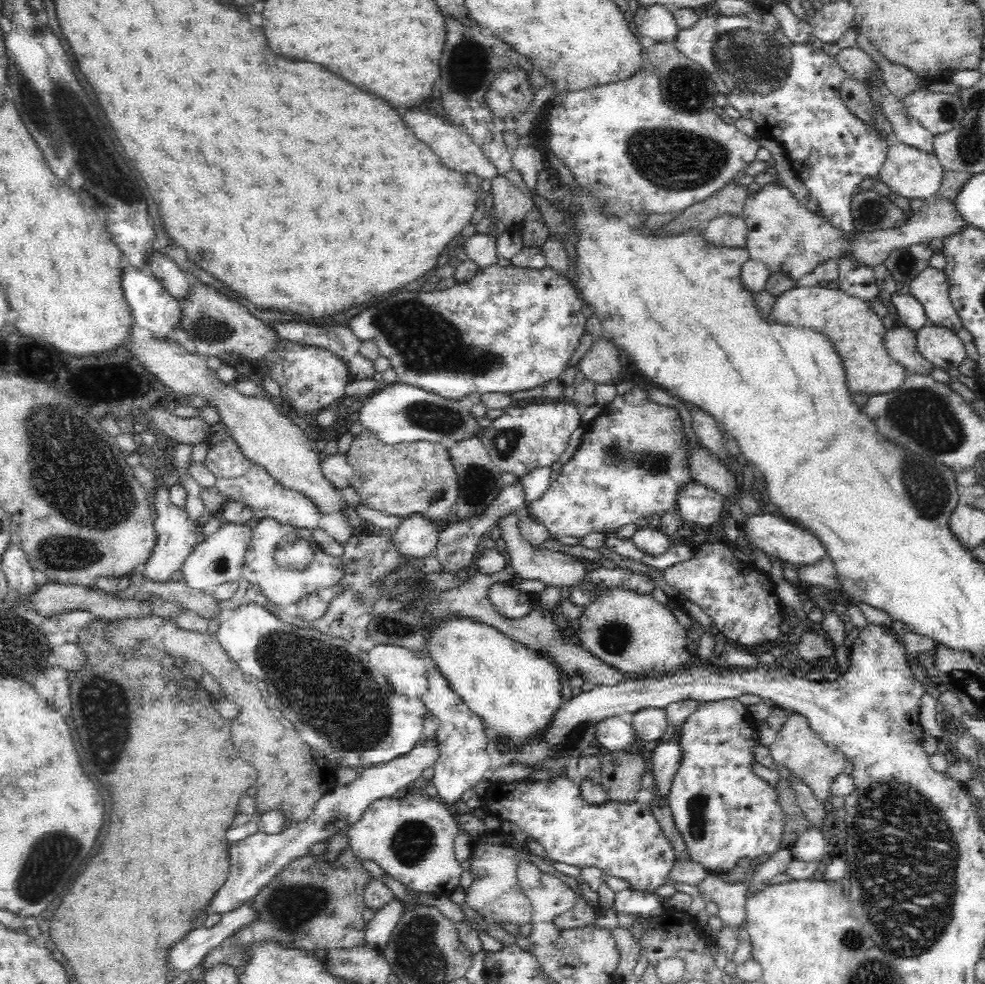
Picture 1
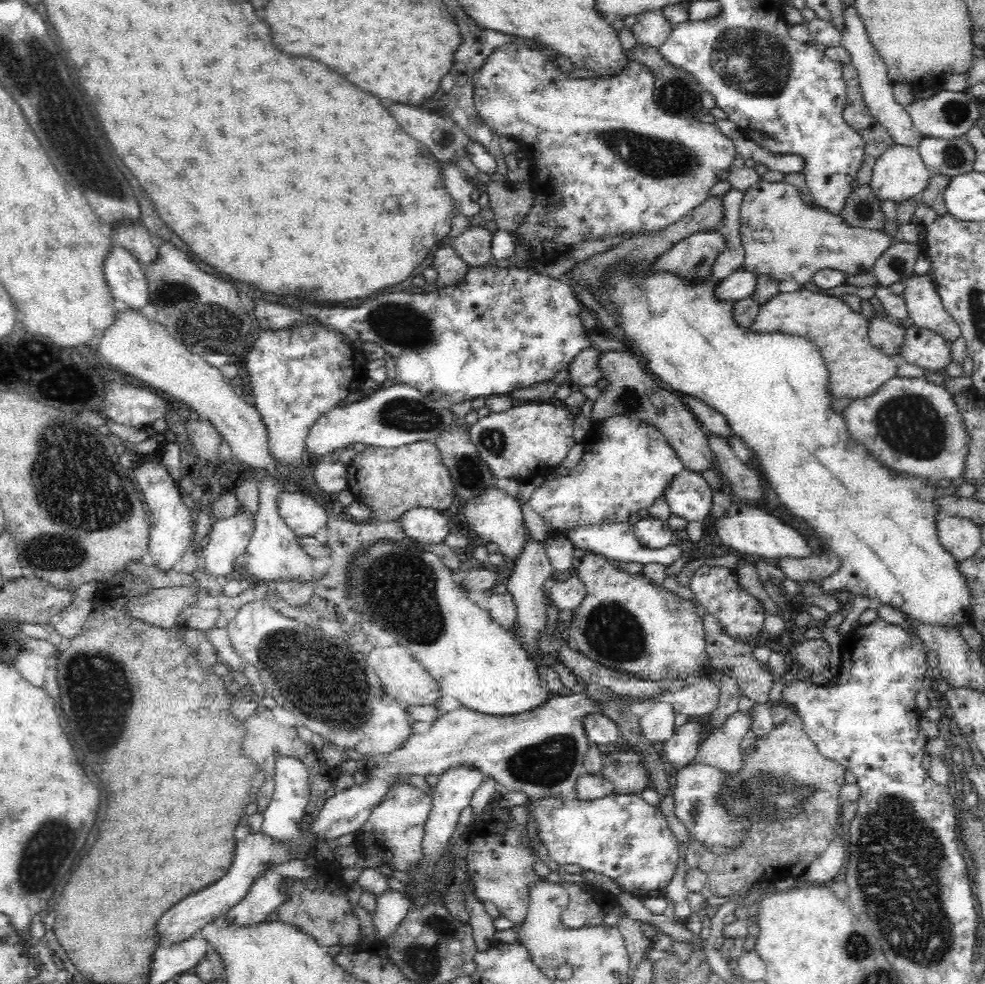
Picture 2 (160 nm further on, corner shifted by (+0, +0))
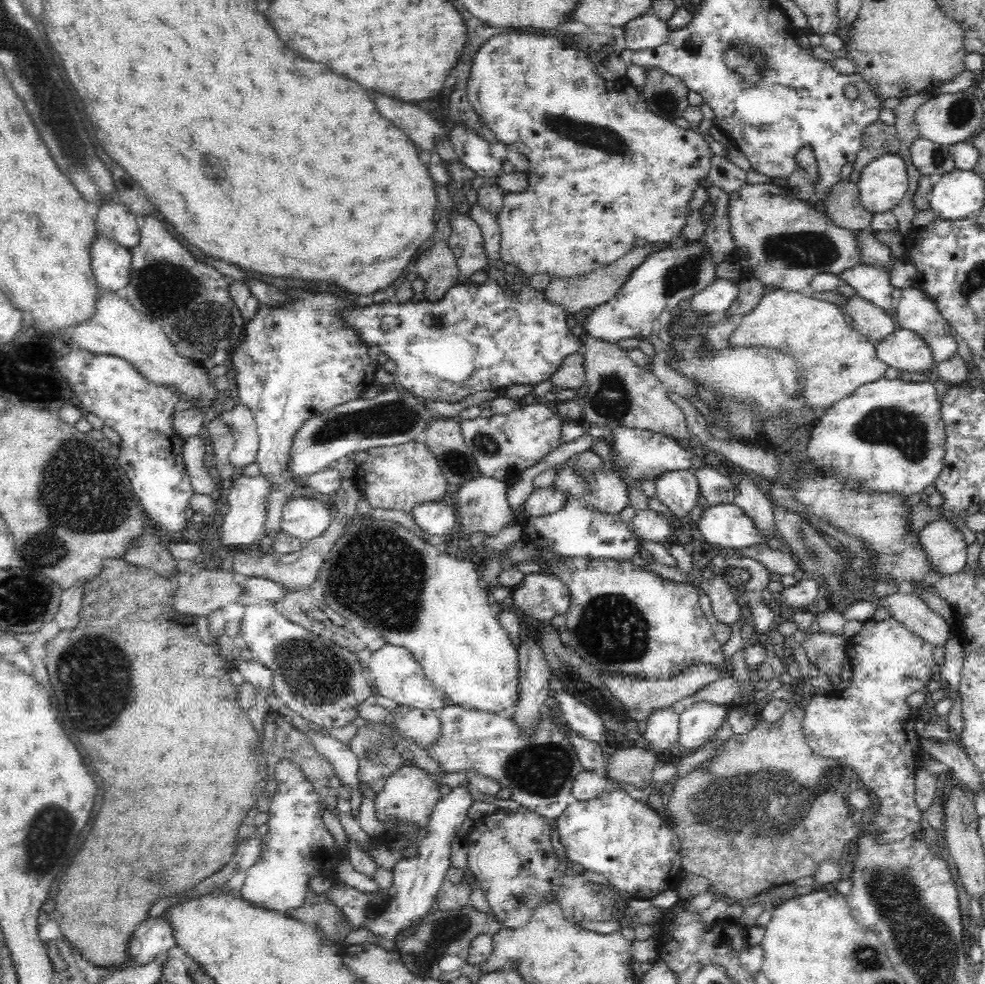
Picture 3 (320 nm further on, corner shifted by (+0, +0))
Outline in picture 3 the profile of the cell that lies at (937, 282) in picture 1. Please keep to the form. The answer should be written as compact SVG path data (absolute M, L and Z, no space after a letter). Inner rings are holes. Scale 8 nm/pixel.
M918 286L901 289L896 312L900 328L915 330L932 347L934 362L942 362L957 351L953 328Z

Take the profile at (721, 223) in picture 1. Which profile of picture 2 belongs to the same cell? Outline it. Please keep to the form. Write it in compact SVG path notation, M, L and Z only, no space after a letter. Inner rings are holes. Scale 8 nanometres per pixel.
M719 227L696 231L676 243L652 263L656 269L668 270L686 279L703 279L715 258L726 250L728 242Z

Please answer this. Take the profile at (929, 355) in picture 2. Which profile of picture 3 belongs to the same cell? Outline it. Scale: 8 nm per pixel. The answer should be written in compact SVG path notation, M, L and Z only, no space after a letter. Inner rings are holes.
M899 328L876 344L880 360L899 371L925 372L934 366L932 347L915 330Z

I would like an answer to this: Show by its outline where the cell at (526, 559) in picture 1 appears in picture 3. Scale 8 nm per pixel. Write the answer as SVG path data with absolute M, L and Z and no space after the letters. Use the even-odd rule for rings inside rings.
M483 475L480 478L464 482L457 492L458 509L455 511L457 524L472 534L480 532L486 538L490 538L490 536L498 536L508 526L519 523L517 514L508 503L508 494L506 492L508 492L508 485L504 481L486 478Z

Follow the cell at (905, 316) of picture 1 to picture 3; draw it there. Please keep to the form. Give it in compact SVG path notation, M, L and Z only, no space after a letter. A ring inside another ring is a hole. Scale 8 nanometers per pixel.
M861 263L855 269L841 273L840 278L842 283L852 286L856 294L878 308L885 311L894 309L893 287L888 272L883 268L872 268Z

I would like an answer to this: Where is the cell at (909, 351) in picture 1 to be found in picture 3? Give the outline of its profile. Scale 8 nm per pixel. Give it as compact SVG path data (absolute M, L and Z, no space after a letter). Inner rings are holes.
M854 294L843 307L852 318L852 326L871 343L878 344L896 330L896 322L885 310Z

